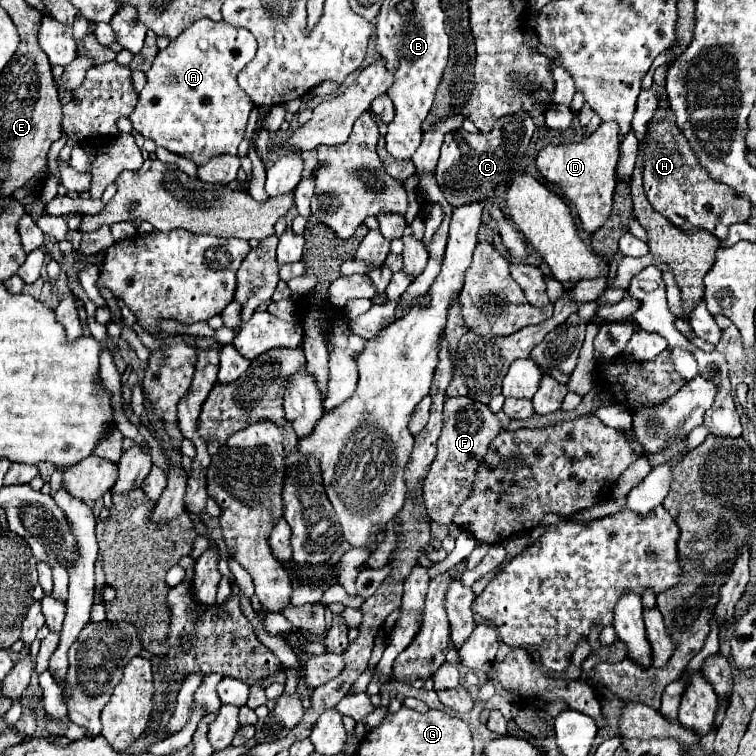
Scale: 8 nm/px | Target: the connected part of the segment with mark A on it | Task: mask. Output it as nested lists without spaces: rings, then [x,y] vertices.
[[[197,20],[189,30],[183,30],[177,38],[169,42],[167,48],[159,50],[153,66],[145,72],[147,84],[139,94],[137,106],[131,112],[129,120],[133,128],[145,136],[153,138],[157,146],[167,148],[173,154],[191,158],[195,164],[205,164],[211,156],[217,154],[237,154],[237,146],[243,140],[249,112],[253,108],[251,98],[237,86],[237,74],[253,60],[257,52],[255,36],[245,28],[229,26],[227,22]]]

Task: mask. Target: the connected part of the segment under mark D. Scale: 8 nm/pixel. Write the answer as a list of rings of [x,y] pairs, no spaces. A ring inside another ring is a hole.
[[[601,122],[599,128],[577,144],[547,144],[537,154],[539,172],[553,184],[557,184],[569,202],[577,208],[581,226],[593,234],[611,216],[613,194],[617,186],[615,166],[619,162],[619,126],[617,122]]]

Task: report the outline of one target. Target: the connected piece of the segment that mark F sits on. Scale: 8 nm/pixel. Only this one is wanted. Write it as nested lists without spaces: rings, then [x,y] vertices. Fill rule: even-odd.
[[[447,398],[443,410],[443,430],[437,440],[437,456],[431,464],[431,470],[423,482],[423,498],[427,512],[433,522],[449,524],[457,506],[469,496],[471,482],[479,460],[485,456],[491,440],[501,432],[497,416],[489,406],[479,404],[471,398]]]

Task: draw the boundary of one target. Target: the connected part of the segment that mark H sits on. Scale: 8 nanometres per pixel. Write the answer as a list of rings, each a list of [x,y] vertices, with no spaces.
[[[661,110],[661,120],[651,120],[645,138],[639,142],[643,150],[643,190],[649,204],[665,216],[681,232],[707,230],[719,240],[725,240],[729,226],[735,222],[747,222],[751,202],[747,198],[735,196],[729,186],[709,178],[707,170],[701,170],[697,156],[689,142],[685,142],[681,130],[673,122],[673,110]]]

